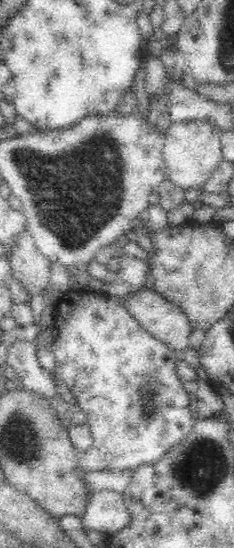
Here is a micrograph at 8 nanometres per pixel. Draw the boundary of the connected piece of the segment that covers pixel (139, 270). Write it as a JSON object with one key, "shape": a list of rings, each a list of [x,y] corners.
{"shape":[[[124,257],[120,263],[120,269],[116,271],[116,279],[112,283],[106,283],[108,295],[114,297],[126,297],[134,295],[134,291],[144,291],[152,285],[150,277],[150,265],[138,257]]]}

